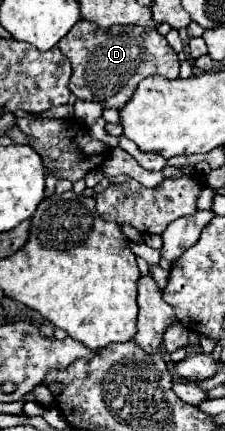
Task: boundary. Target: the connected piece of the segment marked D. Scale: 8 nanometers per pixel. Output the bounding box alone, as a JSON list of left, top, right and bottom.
[59,20,179,110]

